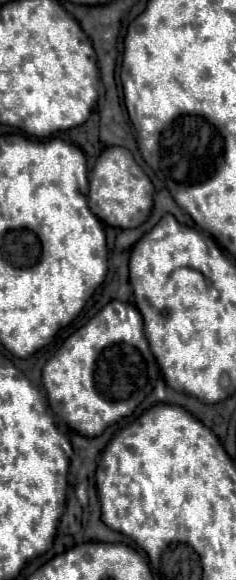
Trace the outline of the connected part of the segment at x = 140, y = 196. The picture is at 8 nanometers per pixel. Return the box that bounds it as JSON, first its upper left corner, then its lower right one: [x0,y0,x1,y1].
[89,148,153,228]

